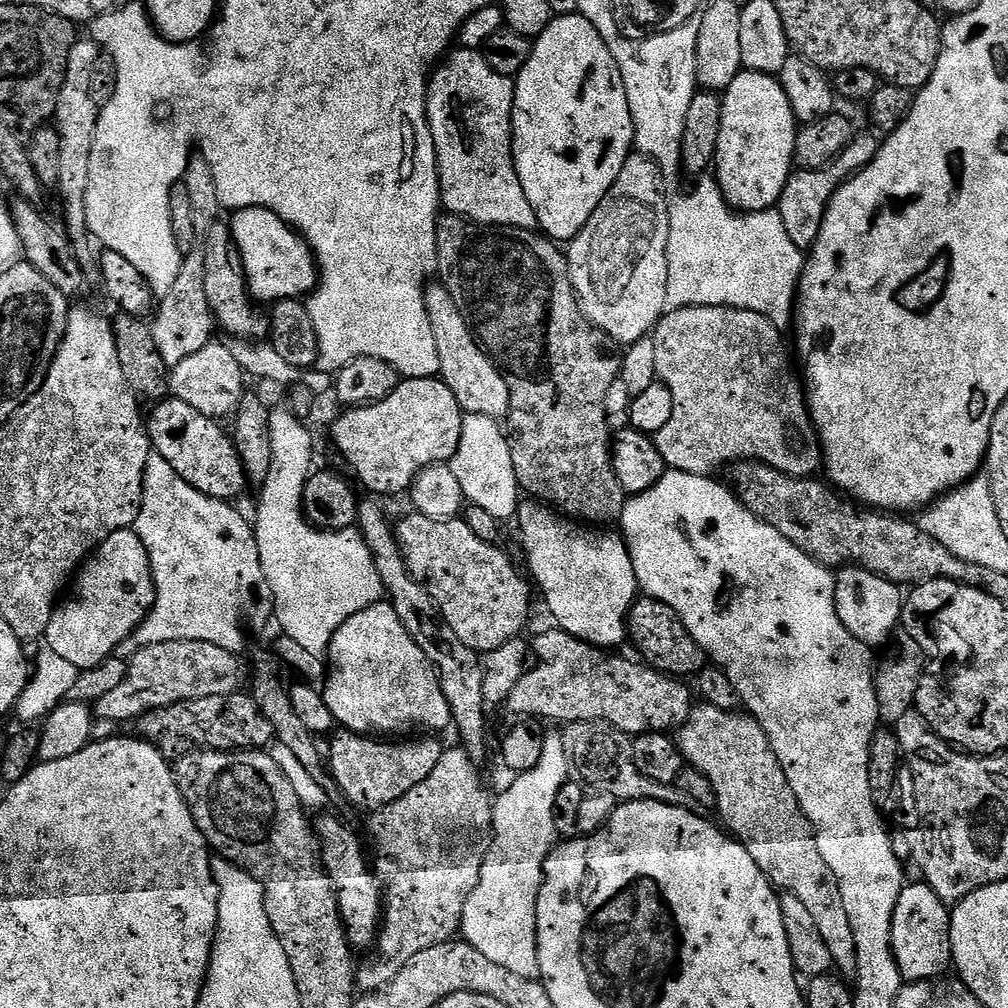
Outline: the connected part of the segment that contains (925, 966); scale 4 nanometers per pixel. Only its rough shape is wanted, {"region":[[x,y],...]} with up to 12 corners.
{"region":[[905,883],[892,949],[905,981],[953,967],[949,905]]}

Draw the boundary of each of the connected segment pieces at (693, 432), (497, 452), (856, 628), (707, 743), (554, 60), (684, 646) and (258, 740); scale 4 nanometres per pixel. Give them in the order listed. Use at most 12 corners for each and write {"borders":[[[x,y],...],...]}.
{"borders":[[[672,308],[652,341],[677,472],[822,468],[785,333]],[[465,415],[450,463],[465,501],[517,515],[512,445],[494,416]],[[859,566],[835,578],[846,630],[876,650],[902,624],[901,585]],[[707,702],[680,753],[723,827],[810,910],[833,965],[854,930],[816,832],[751,714]],[[585,16],[515,76],[512,157],[541,225],[586,226],[634,148]],[[651,598],[628,617],[649,668],[695,677],[706,657],[682,618]],[[247,691],[163,705],[168,741],[264,750],[274,729]]]}

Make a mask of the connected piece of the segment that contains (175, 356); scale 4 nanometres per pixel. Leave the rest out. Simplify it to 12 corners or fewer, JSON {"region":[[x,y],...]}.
{"region":[[203,247],[183,257],[150,323],[168,365],[213,343]]}

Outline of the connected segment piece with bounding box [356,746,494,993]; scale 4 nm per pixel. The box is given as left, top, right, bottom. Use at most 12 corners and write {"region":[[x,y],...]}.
{"region":[[463,747],[371,813],[383,988],[461,931],[494,800]]}

